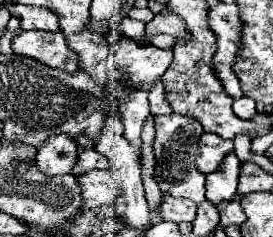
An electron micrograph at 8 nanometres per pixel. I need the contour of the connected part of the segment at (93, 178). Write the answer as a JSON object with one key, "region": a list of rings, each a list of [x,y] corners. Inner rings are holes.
{"region":[[[90,170],[74,176],[82,192],[82,208],[98,208],[106,202],[114,202],[120,194],[118,184],[112,178],[112,170]]]}

